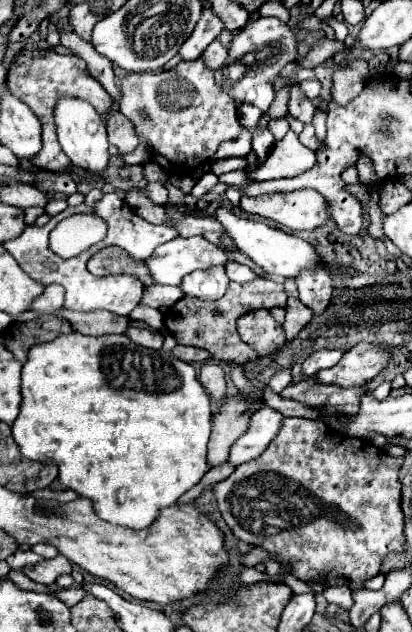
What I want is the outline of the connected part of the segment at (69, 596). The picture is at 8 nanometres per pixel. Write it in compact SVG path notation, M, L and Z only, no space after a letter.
M72 585L72 587L68 587L68 589L56 593L56 597L58 597L60 601L64 601L68 607L76 605L84 595L86 595L86 589L84 589L82 585Z

